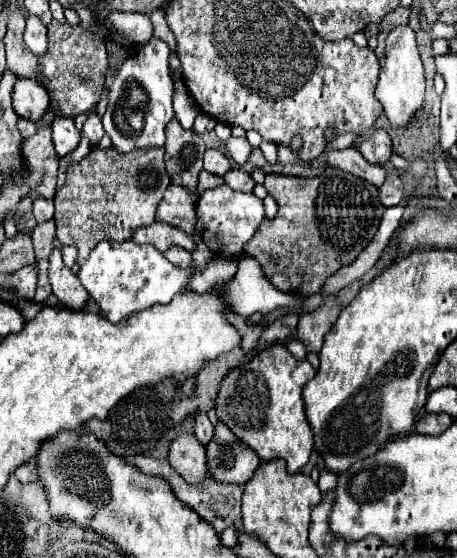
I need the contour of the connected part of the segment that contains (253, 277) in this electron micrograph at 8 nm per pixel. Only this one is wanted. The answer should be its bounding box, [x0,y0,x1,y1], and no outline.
[222,255,298,317]

